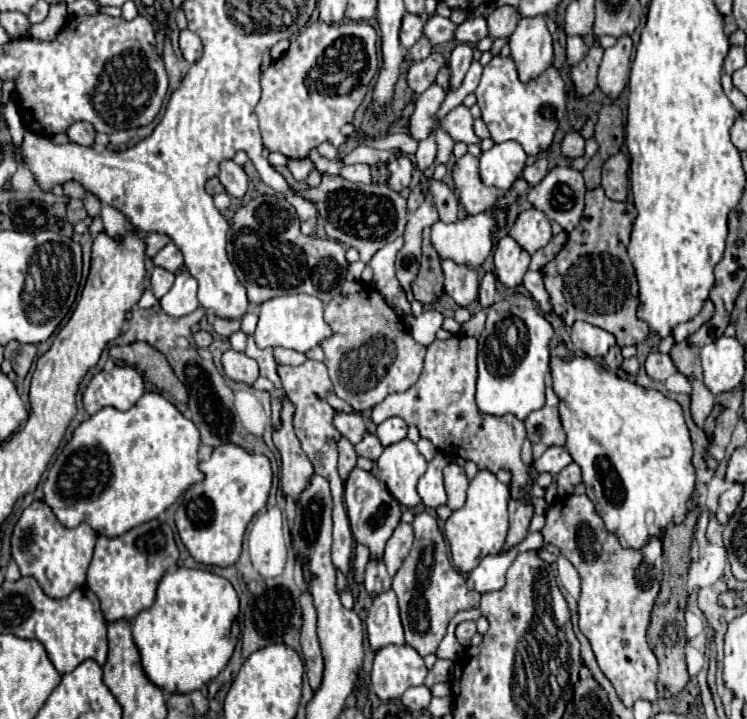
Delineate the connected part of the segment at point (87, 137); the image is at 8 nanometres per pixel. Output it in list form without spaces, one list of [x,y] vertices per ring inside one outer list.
[[[85,121],[73,123],[67,129],[67,135],[69,135],[69,141],[79,143],[79,145],[87,145],[87,147],[91,147],[95,141],[95,129],[91,127],[91,123],[85,123]]]

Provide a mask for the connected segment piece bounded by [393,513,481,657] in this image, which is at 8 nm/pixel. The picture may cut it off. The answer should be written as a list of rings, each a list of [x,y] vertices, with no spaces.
[[[417,513],[413,521],[415,543],[403,563],[403,567],[393,577],[393,591],[401,609],[401,623],[405,629],[405,643],[413,647],[421,657],[437,653],[441,639],[447,633],[449,621],[459,611],[467,611],[479,605],[481,595],[477,591],[469,591],[465,579],[459,571],[453,571],[447,545],[437,527],[435,517],[429,513]]]

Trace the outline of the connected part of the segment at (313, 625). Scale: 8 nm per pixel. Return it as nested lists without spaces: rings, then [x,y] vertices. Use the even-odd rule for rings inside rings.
[[[309,591],[301,593],[299,597],[301,611],[303,611],[303,627],[301,627],[301,651],[305,659],[305,669],[309,677],[311,689],[317,689],[321,685],[323,677],[323,655],[317,641],[317,613],[313,607],[313,597]]]

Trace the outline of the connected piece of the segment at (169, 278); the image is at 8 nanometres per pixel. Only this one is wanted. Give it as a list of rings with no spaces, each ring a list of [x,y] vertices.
[[[155,267],[153,273],[151,273],[151,291],[157,299],[161,299],[171,287],[173,287],[173,281],[175,281],[175,275],[161,269],[161,267]]]

